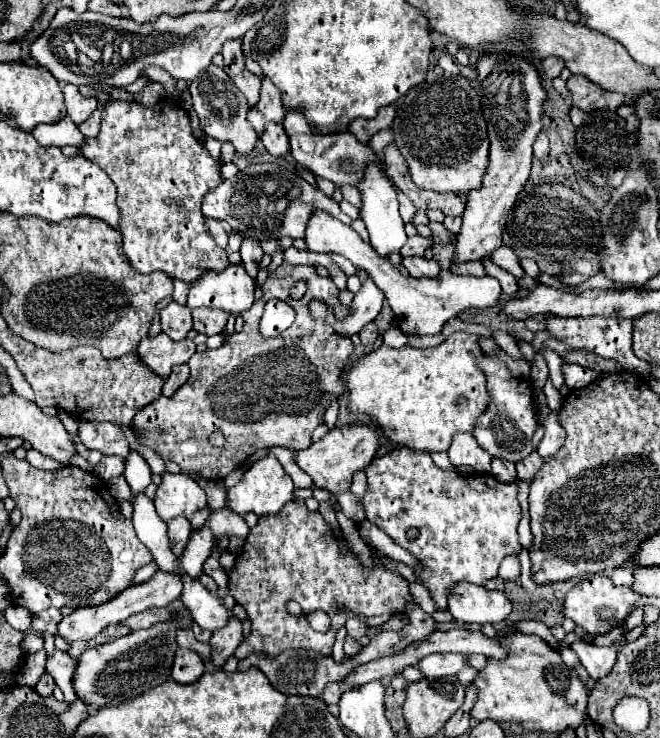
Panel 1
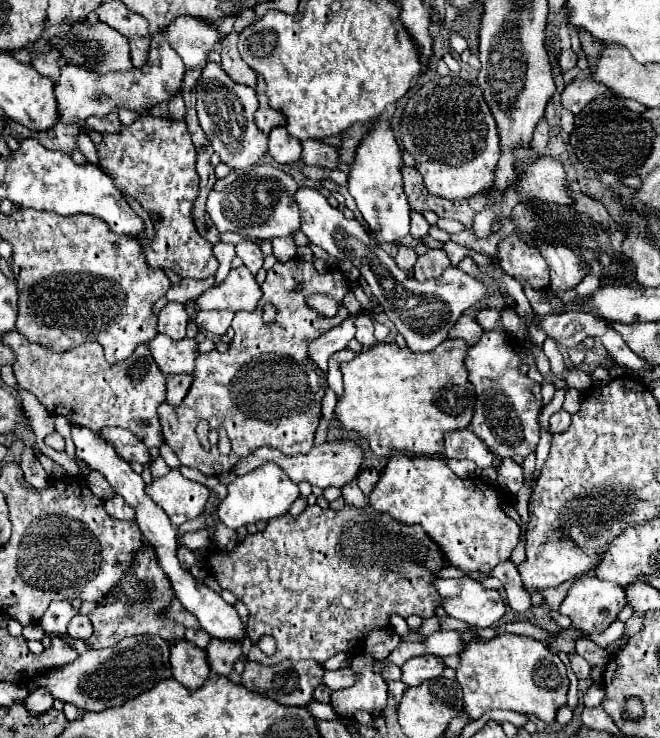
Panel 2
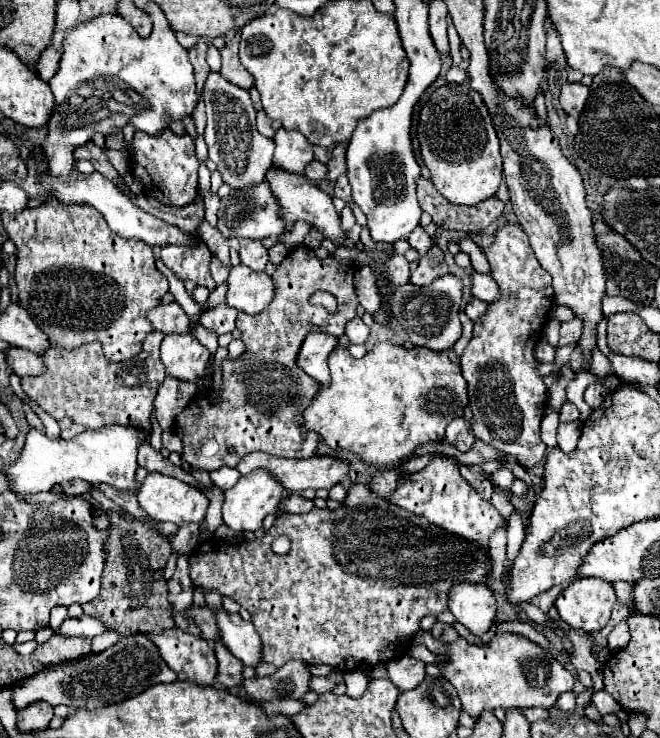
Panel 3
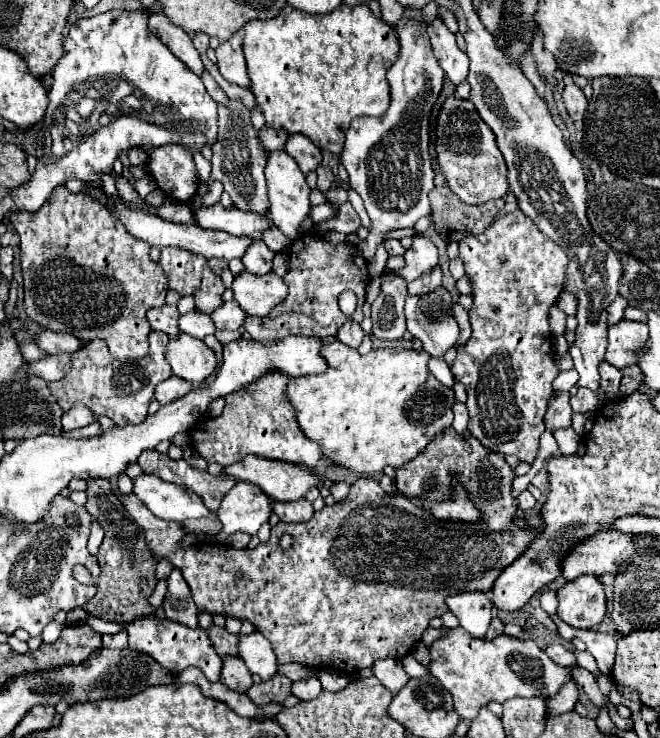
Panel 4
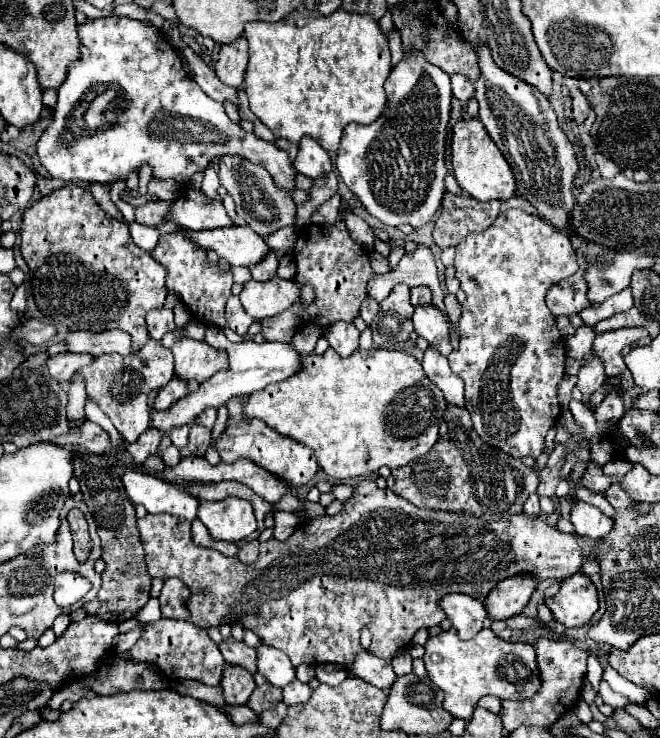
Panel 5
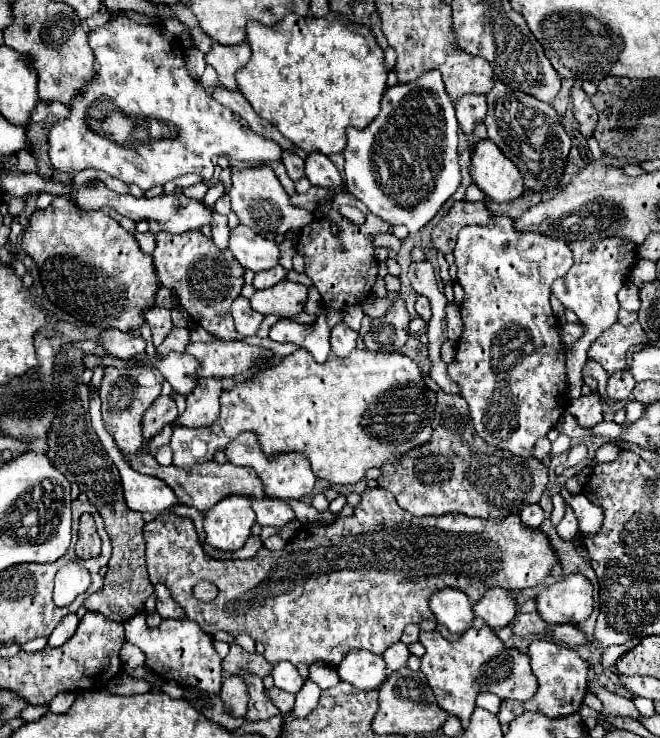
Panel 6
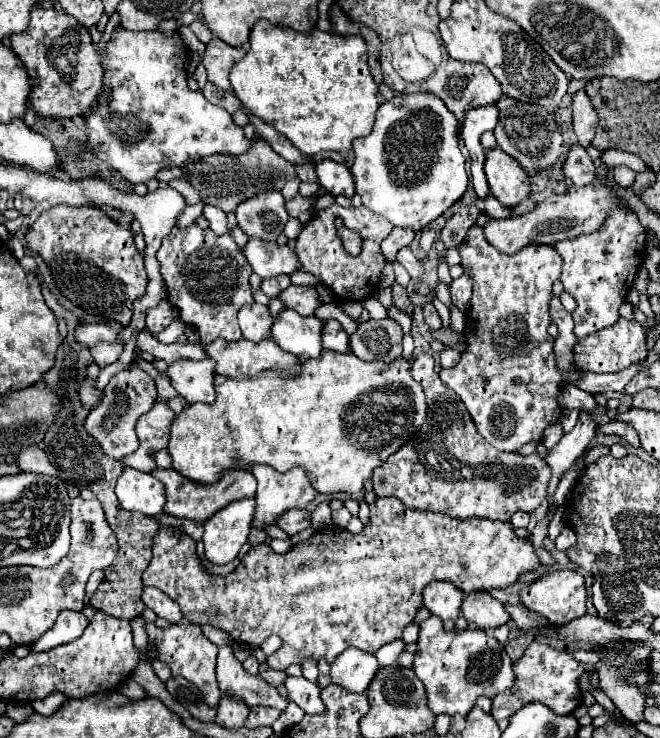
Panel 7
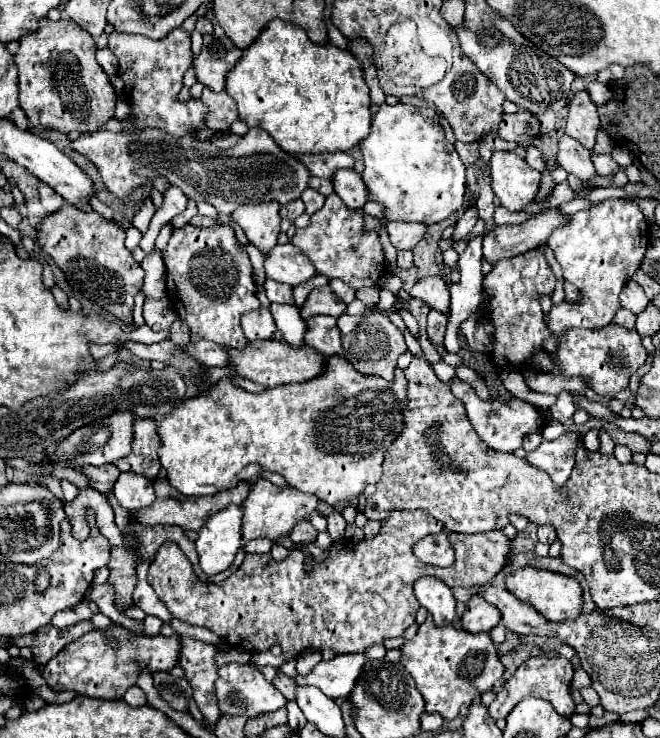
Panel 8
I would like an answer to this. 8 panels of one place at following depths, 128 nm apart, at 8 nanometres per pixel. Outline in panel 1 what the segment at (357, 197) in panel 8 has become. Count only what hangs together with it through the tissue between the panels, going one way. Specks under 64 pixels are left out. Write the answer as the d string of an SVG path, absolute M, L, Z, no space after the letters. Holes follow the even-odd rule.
M266 124L262 136L260 136L264 148L272 154L272 156L282 156L286 154L290 148L288 148L288 136L282 128L282 124Z

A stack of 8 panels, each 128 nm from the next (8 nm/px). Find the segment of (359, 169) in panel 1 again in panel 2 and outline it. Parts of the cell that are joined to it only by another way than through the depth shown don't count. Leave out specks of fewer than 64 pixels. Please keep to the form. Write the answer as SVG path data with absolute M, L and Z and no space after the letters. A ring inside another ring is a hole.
M320 140L302 142L302 162L308 166L324 168L324 170L342 170L344 168L338 148L324 144Z

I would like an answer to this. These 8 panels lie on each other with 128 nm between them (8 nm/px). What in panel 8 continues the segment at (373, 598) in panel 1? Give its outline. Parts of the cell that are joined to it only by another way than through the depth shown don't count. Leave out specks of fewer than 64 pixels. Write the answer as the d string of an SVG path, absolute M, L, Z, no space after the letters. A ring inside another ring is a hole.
M390 510L388 518L382 520L382 528L374 538L346 540L342 548L332 542L324 552L326 560L312 560L312 570L306 572L306 554L302 550L290 550L288 558L274 560L272 554L246 554L242 566L220 584L202 582L194 576L190 560L174 542L164 542L156 558L148 568L148 582L152 584L158 598L168 606L174 618L180 618L188 624L206 626L216 636L228 640L236 650L246 650L250 654L268 650L274 642L282 646L282 654L298 656L304 650L334 650L336 654L346 652L364 652L372 644L384 644L388 638L402 636L404 630L414 624L418 600L414 596L414 582L422 576L434 576L444 580L452 588L460 586L484 586L510 562L512 542L502 534L502 530L460 534L448 532L448 540L456 552L456 562L450 568L438 568L424 564L414 556L412 546L422 540L426 534L442 532L444 526L424 510Z

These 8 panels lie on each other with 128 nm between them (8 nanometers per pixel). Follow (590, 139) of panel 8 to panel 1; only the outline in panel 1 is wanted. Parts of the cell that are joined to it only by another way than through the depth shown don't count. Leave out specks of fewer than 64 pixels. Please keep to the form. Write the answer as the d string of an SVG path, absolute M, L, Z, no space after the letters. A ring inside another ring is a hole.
M572 74L572 78L568 78L566 84L572 92L572 106L578 106L584 112L616 110L624 102L622 94L616 94L598 84L592 84L582 74Z

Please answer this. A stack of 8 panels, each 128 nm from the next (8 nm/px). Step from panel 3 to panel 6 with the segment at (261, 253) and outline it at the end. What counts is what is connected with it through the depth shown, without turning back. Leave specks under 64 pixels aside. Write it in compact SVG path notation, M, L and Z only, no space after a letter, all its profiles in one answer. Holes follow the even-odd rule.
M280 264L270 270L262 270L254 276L254 288L270 288L278 284L280 280L284 280L284 276L286 276L286 270Z

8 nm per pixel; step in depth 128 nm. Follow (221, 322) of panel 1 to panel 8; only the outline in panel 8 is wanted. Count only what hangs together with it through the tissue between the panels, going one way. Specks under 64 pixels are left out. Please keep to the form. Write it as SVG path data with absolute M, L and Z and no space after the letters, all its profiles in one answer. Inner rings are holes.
M258 308L252 312L246 312L242 316L242 330L248 338L248 342L254 340L266 340L266 338L278 338L278 328L274 324L274 318L268 308Z

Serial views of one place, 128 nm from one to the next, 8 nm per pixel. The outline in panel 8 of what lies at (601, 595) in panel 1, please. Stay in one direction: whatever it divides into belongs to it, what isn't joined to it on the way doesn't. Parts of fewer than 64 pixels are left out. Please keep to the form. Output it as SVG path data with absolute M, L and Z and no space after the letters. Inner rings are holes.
M522 570L514 572L506 580L506 588L522 602L534 606L544 618L552 622L564 622L564 620L574 620L582 614L582 586L574 576L566 574L556 574L548 570Z

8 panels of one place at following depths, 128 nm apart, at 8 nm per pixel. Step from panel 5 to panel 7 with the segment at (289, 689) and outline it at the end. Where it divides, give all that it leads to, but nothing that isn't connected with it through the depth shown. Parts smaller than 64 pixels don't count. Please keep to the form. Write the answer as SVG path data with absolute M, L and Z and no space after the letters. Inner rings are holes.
M222 646L218 652L216 676L218 676L218 686L222 692L228 692L234 698L240 698L248 706L262 704L262 706L278 708L282 712L288 706L288 700L282 698L274 686L266 684L260 676L250 676L244 672L242 664L234 660L230 646Z

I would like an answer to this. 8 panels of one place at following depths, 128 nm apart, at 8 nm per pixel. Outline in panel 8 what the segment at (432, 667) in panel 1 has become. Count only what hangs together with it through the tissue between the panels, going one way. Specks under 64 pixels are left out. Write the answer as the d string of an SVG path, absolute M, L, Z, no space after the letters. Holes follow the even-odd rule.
M338 654L332 660L322 660L314 670L302 678L296 676L296 684L310 684L320 688L328 698L348 698L356 686L358 676L366 664L364 654Z

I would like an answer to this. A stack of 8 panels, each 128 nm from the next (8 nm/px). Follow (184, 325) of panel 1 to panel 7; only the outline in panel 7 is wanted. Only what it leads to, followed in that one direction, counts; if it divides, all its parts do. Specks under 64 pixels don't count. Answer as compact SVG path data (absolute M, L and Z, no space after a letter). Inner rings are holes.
M162 300L158 306L150 308L150 312L146 312L146 328L150 330L152 336L156 336L176 318L178 318L178 310L168 300Z

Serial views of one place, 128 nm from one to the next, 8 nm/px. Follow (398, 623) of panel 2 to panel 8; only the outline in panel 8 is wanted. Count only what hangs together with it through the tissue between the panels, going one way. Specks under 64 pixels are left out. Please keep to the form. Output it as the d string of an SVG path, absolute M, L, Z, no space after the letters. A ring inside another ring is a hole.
M430 616L420 626L418 634L412 640L406 640L400 650L404 668L414 676L416 688L424 696L426 712L438 712L446 720L456 718L462 706L468 708L504 678L504 666L490 634L472 634L454 624L438 628Z

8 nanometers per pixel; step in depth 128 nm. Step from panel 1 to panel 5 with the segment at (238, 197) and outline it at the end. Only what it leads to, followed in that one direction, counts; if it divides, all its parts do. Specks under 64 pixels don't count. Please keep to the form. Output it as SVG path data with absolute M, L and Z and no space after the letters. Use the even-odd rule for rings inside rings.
M188 188L170 208L170 222L190 230L214 230L236 226L226 214L222 202L204 196L200 190Z

